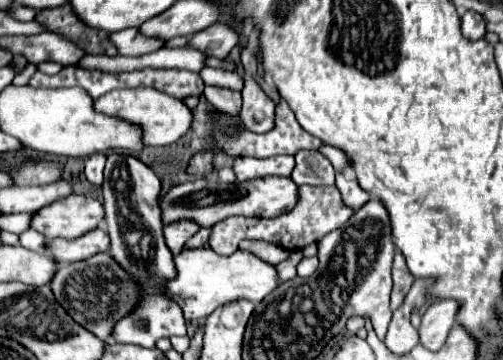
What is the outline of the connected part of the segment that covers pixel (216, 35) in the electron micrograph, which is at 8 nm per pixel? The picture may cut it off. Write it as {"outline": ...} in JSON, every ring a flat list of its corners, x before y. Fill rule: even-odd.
{"outline":[[215,23,199,33,195,33,187,47,191,49,201,49,205,55,217,57,217,59,225,59,227,53,235,47,237,43,237,33,233,29,229,29,225,23]]}

